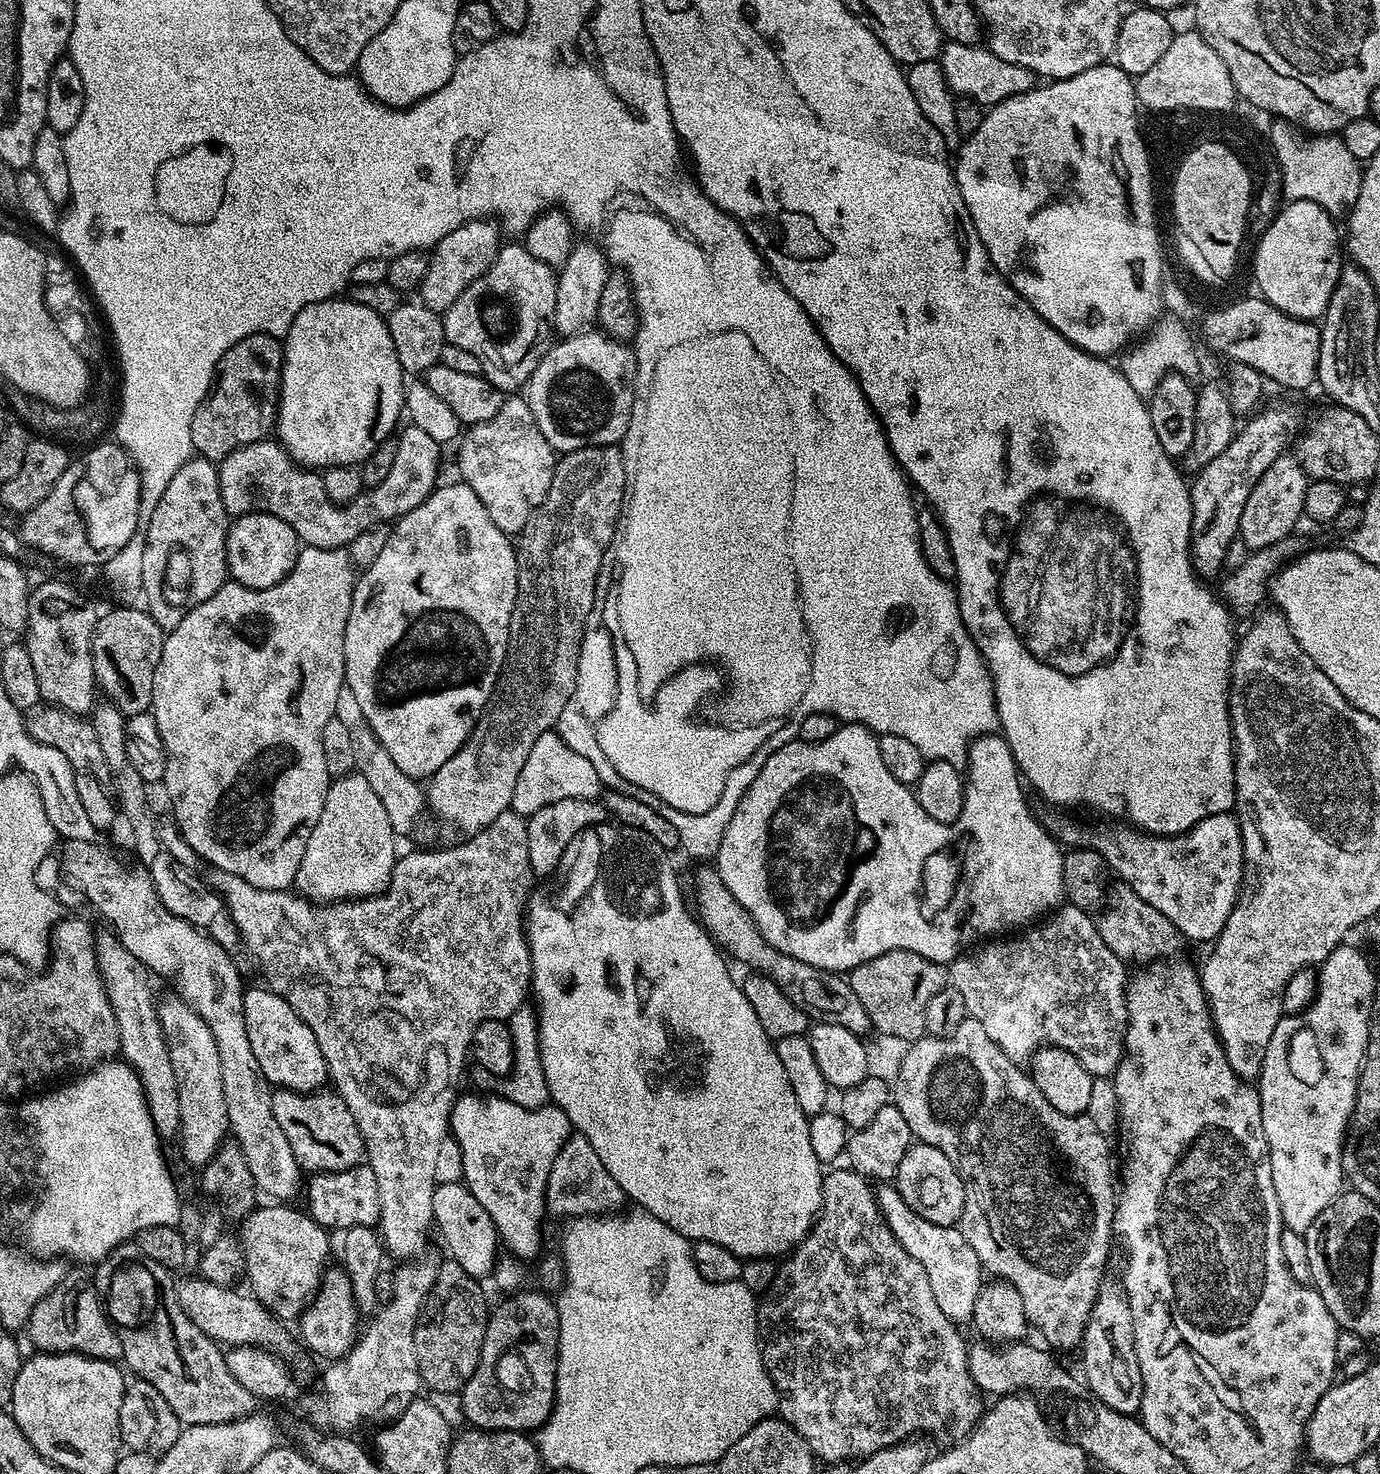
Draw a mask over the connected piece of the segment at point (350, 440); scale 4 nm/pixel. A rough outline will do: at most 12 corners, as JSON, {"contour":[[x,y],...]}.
{"contour":[[347,298],[283,337],[274,432],[301,468],[397,431],[387,319]]}

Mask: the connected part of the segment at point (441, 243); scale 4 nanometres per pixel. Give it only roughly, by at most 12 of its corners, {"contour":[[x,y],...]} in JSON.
{"contour":[[488,218],[450,230],[428,256],[419,303],[445,312],[502,247]]}

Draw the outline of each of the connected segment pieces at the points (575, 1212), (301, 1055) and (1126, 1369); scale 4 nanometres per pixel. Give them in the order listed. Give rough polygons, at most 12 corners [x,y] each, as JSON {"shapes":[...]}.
{"shapes":[[[586,1137],[562,1146],[546,1208],[563,1218],[616,1214],[623,1190]],[[264,986],[244,994],[246,1034],[269,1085],[329,1083],[314,1030]],[[1105,1279],[1084,1327],[1084,1376],[1110,1410],[1139,1413],[1130,1302]]]}

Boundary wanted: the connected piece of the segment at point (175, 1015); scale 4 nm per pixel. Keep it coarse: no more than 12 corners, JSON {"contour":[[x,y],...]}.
{"contour":[[179,994],[156,1013],[178,1074],[178,1145],[211,1162],[230,1132],[210,1026]]}

